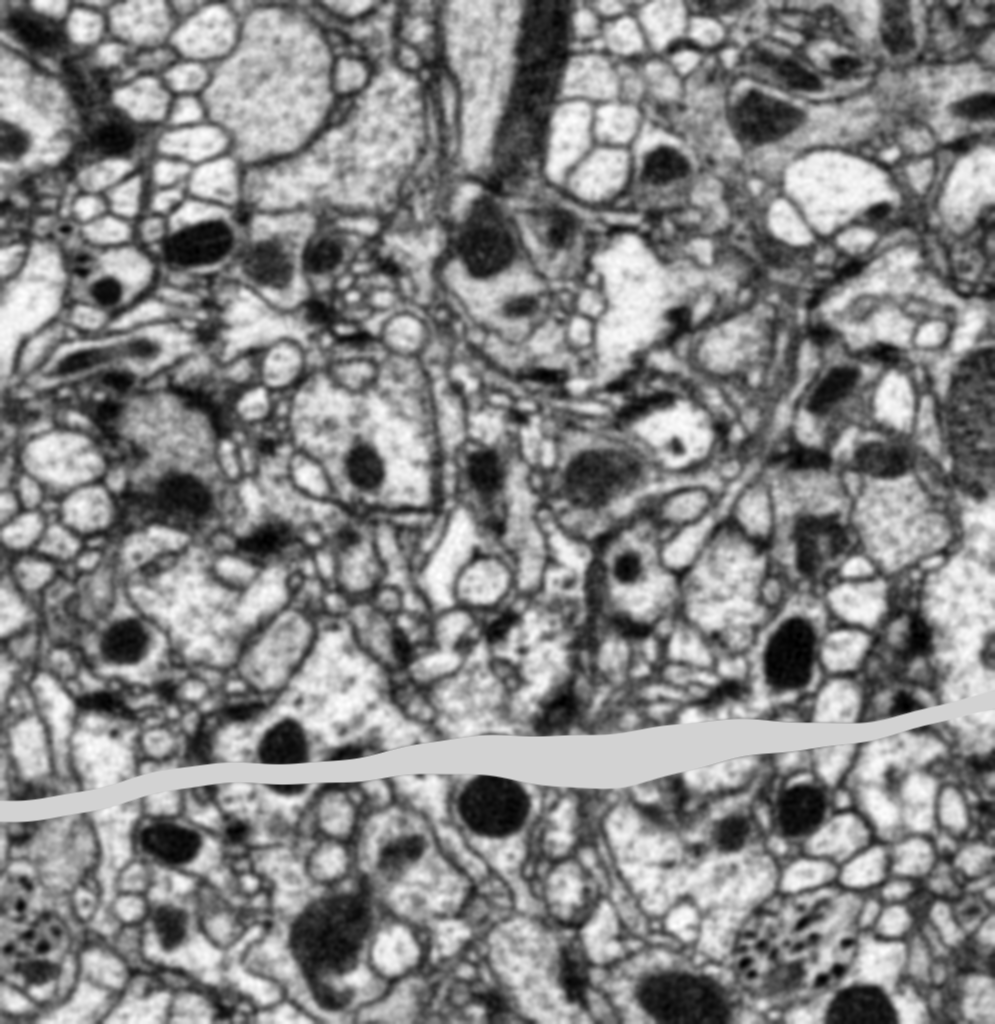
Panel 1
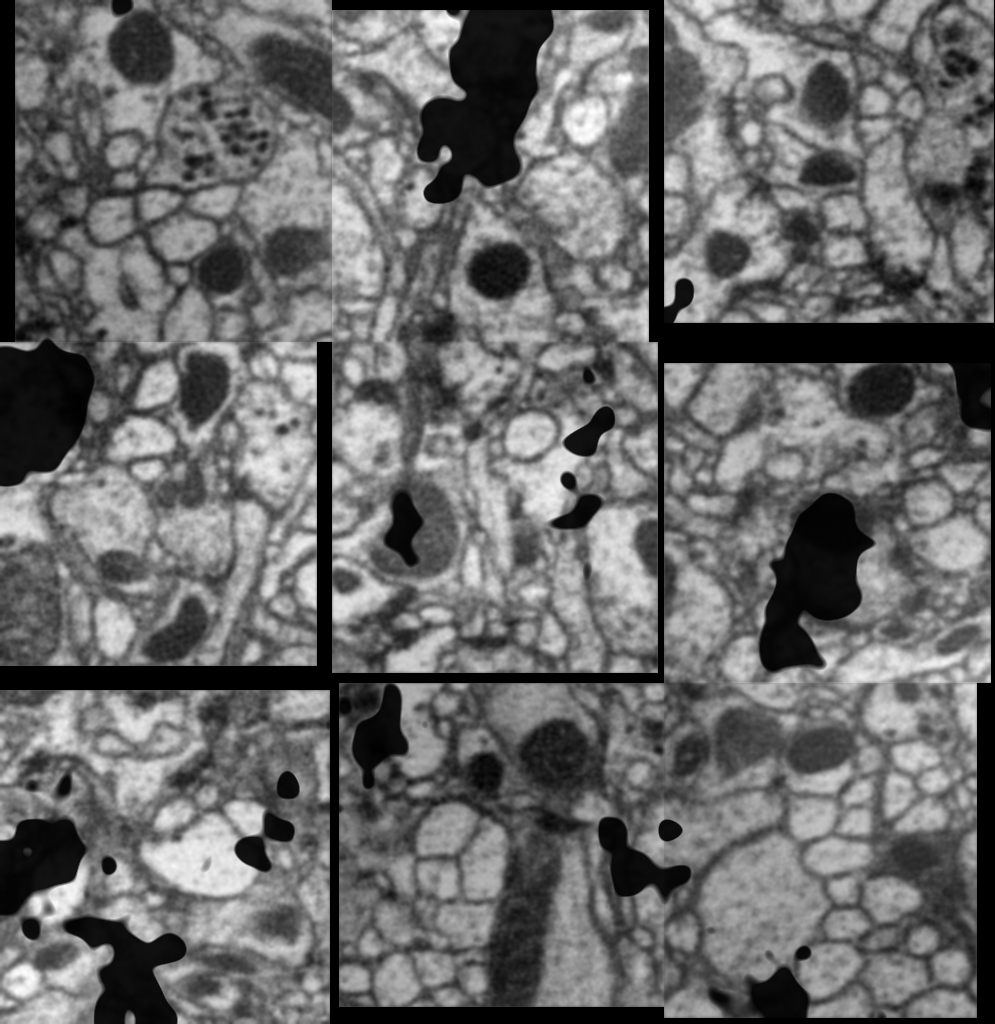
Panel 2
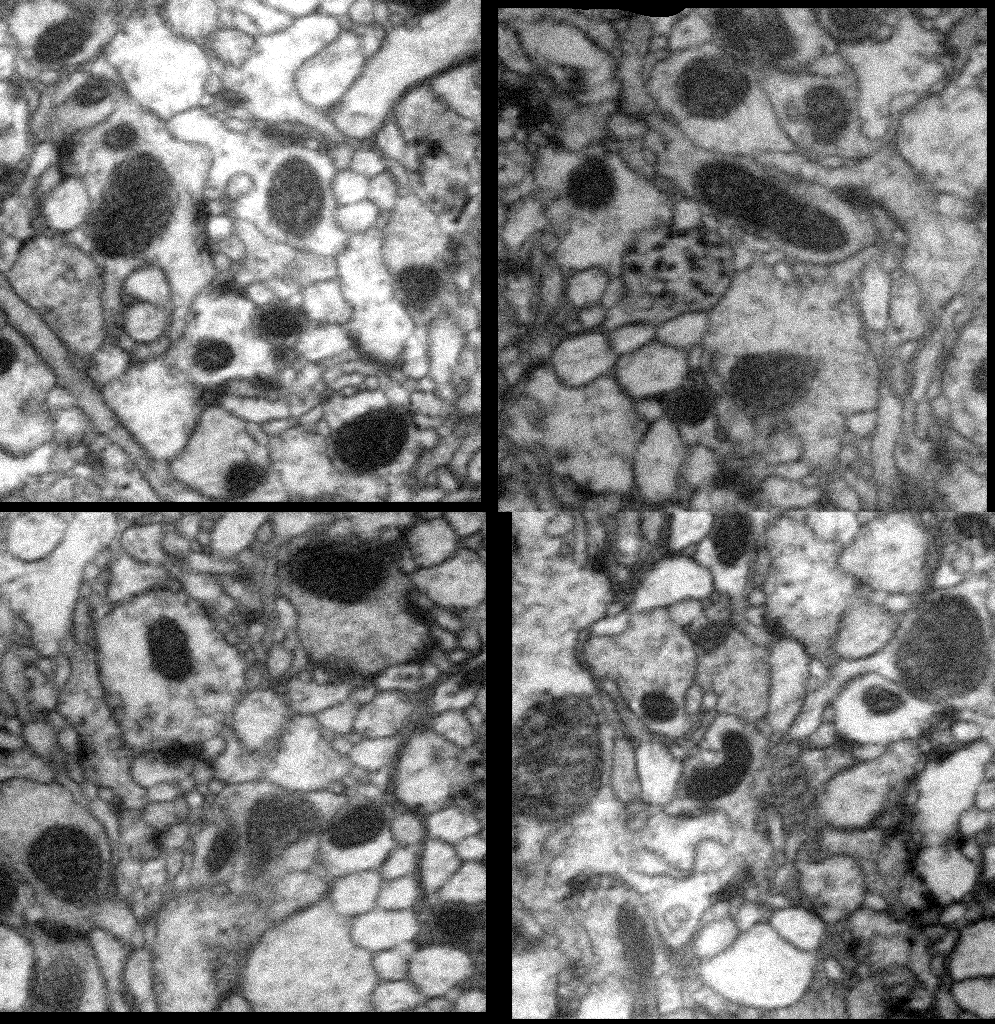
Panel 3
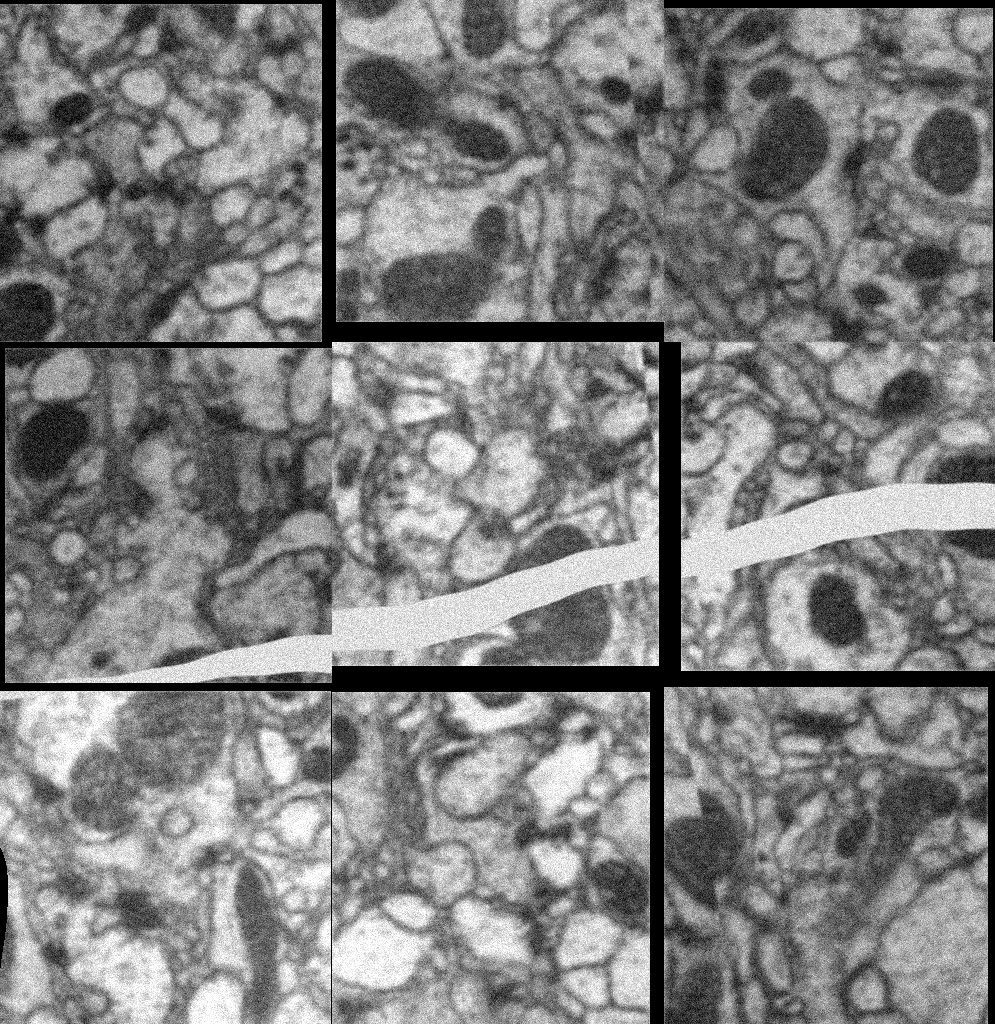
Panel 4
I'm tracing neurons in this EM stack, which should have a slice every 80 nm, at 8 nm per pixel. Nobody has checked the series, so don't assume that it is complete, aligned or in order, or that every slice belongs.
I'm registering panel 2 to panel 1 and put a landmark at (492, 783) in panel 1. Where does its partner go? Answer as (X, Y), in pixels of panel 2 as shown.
(502, 290)

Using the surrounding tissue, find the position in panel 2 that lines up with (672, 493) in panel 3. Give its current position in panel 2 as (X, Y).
(168, 342)

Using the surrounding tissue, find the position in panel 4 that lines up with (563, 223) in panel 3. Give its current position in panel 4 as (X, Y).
(204, 143)

